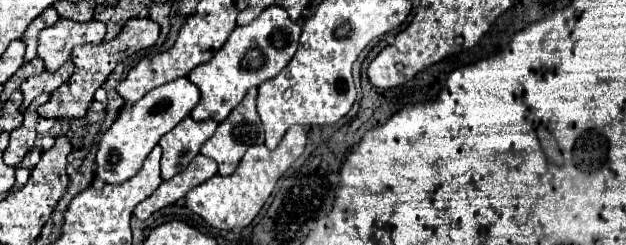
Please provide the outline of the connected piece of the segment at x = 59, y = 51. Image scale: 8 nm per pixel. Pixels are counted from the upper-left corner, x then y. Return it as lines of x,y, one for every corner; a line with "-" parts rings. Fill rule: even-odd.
60,18
56,24
40,32
38,38
38,58
44,60
46,70
56,72
68,58
74,46
78,44
98,44
104,40
104,24
90,22
72,22

